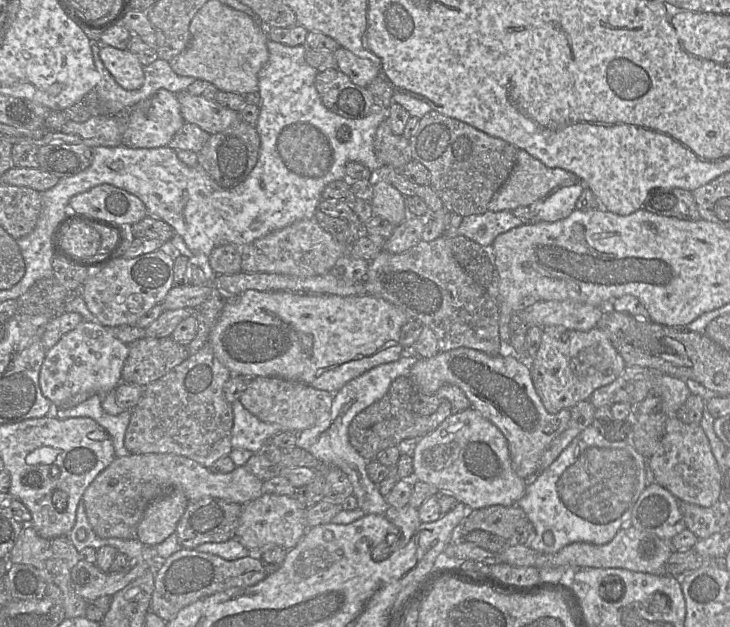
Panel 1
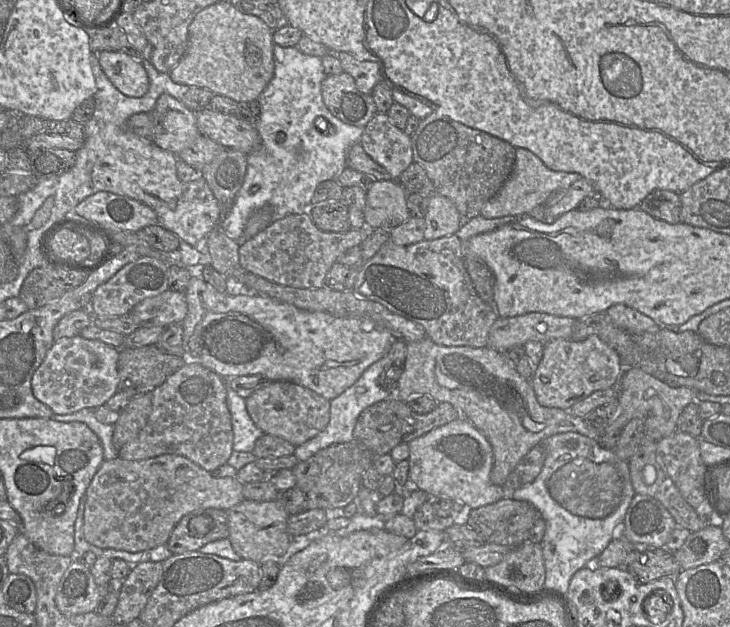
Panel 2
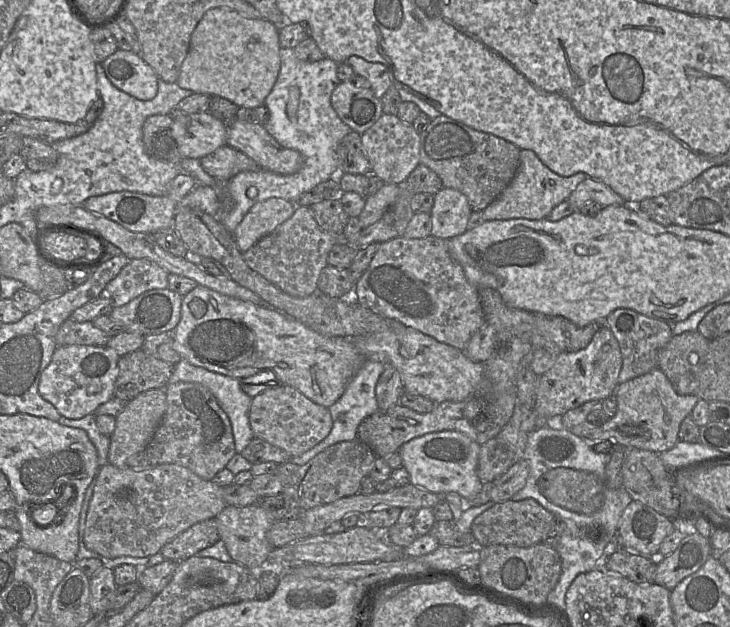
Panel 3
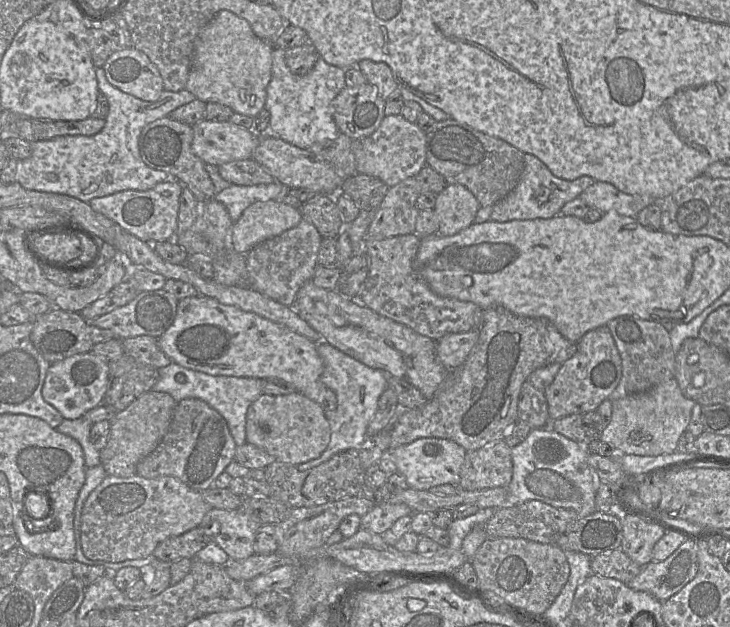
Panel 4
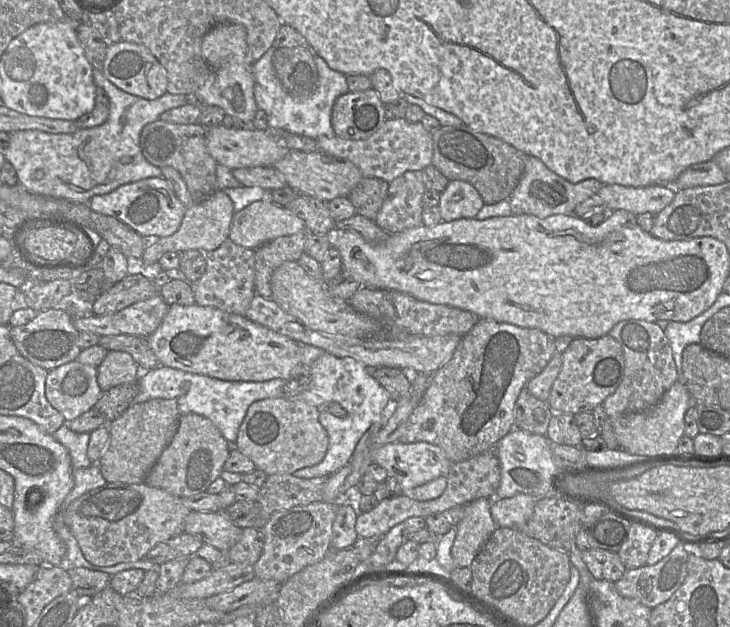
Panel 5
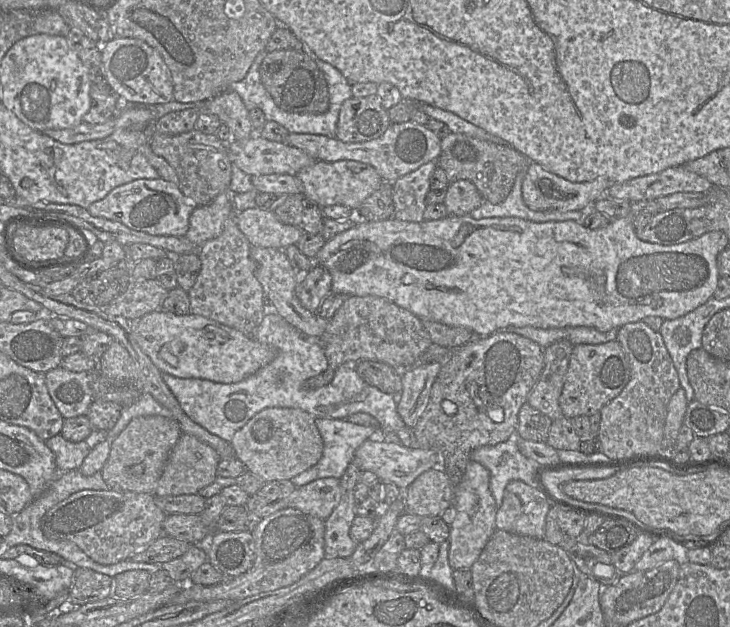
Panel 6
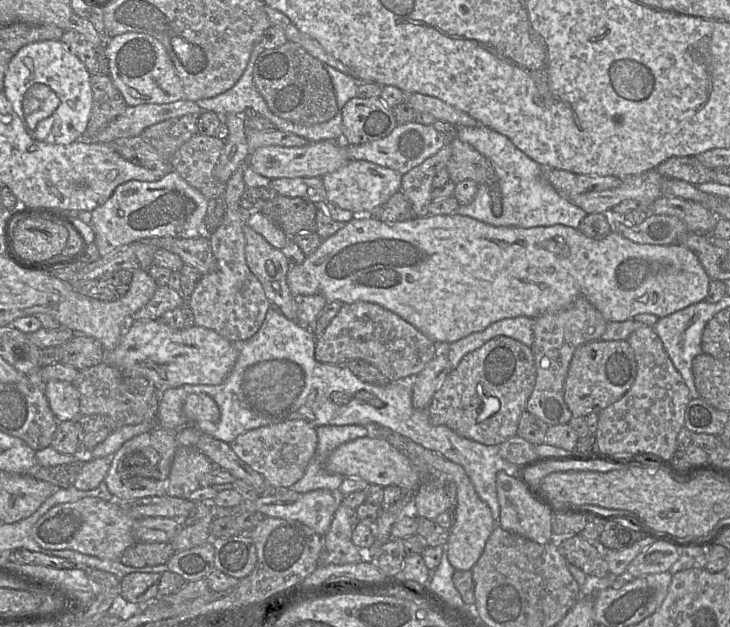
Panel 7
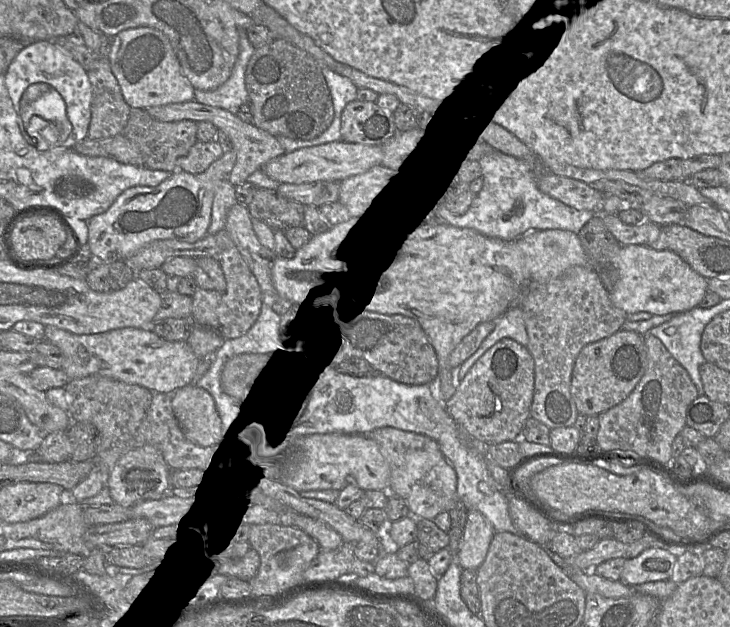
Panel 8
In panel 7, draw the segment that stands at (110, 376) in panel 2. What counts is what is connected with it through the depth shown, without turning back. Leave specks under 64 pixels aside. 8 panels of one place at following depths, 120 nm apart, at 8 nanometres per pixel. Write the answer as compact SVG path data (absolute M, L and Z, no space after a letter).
M50 380L42 383L42 389L58 422L80 416L80 394L71 382Z

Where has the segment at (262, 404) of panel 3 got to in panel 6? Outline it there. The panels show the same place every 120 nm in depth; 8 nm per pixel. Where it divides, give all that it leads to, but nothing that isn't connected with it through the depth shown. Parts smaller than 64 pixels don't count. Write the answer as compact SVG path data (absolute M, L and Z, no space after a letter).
M266 408L254 415L232 438L230 445L234 456L242 461L247 471L266 483L291 480L319 462L323 454L323 440L316 426L316 418L298 408Z

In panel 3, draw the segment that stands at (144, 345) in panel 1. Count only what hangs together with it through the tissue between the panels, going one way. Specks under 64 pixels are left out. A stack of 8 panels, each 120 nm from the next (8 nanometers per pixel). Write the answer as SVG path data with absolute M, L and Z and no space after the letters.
M142 349L120 356L113 397L129 402L142 392L165 389L174 365Z

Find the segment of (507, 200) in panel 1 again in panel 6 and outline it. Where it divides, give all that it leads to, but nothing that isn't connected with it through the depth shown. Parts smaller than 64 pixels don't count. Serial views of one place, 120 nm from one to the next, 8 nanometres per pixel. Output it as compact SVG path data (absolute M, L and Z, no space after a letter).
M529 162L522 184L522 198L534 211L557 209L562 211L586 211L604 195L612 181L606 177L597 177L591 181L572 182L547 170L537 162Z

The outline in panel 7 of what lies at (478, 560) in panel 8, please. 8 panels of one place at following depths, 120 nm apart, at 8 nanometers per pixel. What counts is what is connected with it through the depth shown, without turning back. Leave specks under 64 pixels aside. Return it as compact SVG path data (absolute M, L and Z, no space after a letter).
M369 423L364 426L368 431L368 437L386 440L400 452L404 453L412 462L414 467L429 467L435 474L444 476L444 481L451 480L457 487L457 503L453 511L453 524L449 530L449 538L446 544L448 560L455 570L469 571L482 555L486 542L496 527L489 506L478 496L474 486L466 474L464 468L442 455L428 450L413 442L407 437L400 435L387 427L376 423Z

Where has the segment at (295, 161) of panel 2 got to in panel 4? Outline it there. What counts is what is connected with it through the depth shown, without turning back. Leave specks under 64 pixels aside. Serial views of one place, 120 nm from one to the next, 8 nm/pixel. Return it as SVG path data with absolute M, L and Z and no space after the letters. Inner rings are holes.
M274 47L272 53L272 77L266 89L265 103L265 109L270 113L269 134L302 149L309 149L317 142L335 140L341 132L331 114L331 102L345 87L345 69L328 64L320 56L307 75L297 76L292 74L286 65L285 50ZM278 181L270 184L248 186L231 184L217 193L214 199L225 205L231 220L236 222L244 210L255 202L266 202L275 199L283 202L283 198L290 189L290 187Z

